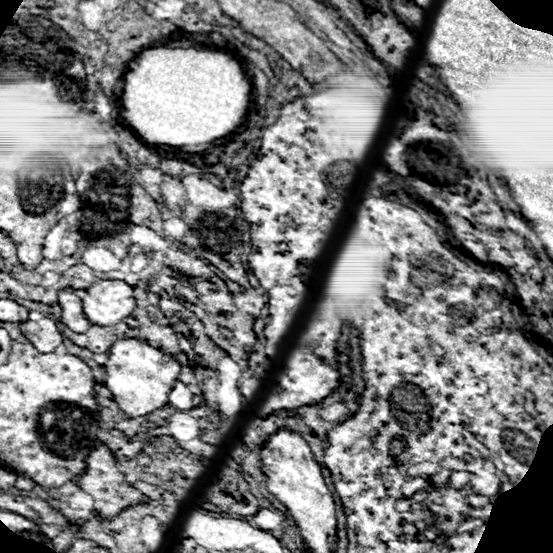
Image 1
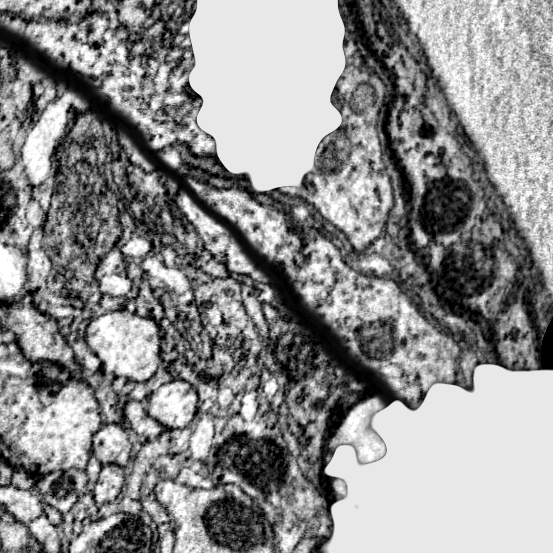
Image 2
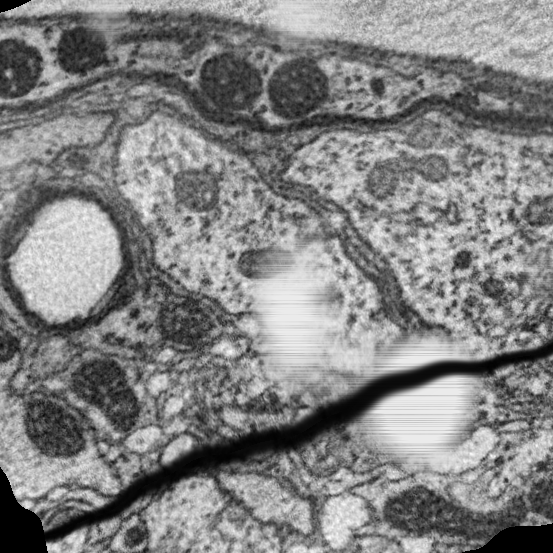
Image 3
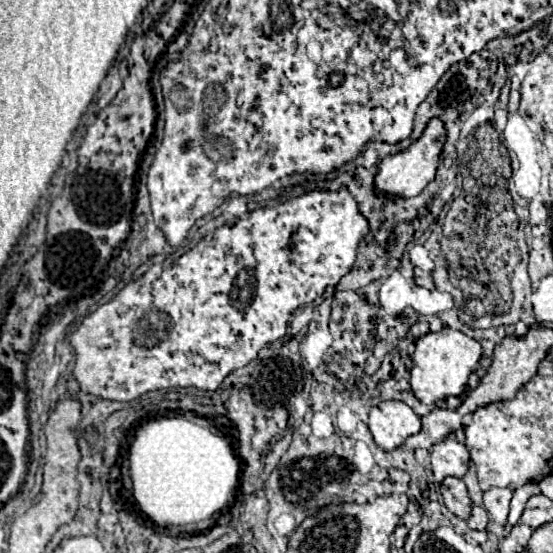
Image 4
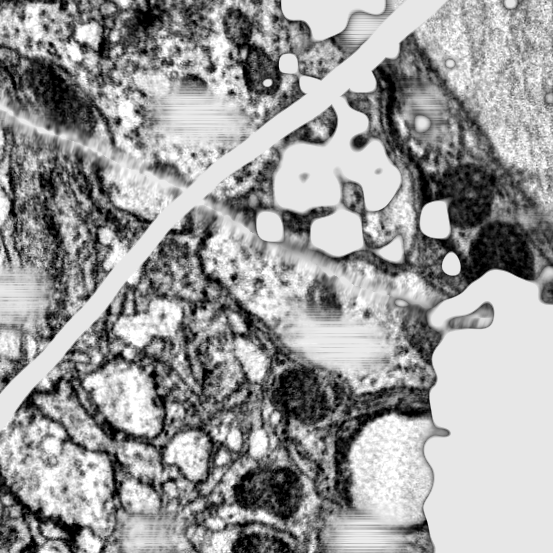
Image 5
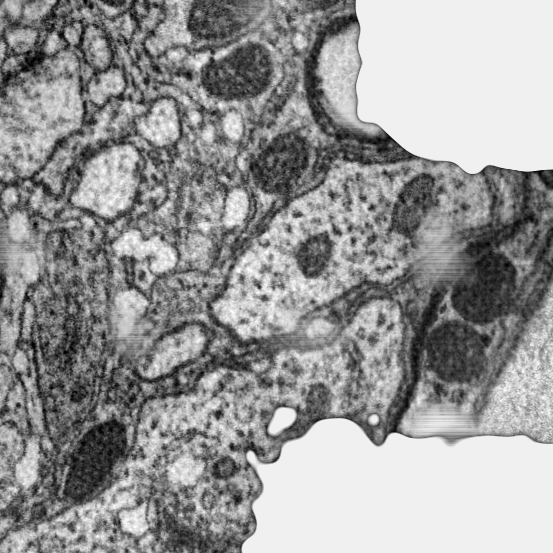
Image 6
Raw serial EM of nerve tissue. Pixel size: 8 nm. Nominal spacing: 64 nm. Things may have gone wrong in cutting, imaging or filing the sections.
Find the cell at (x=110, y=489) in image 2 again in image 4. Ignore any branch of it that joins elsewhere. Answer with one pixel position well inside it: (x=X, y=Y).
(x=454, y=493)

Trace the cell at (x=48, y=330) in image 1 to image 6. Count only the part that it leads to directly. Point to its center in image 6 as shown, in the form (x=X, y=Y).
(x=110, y=82)

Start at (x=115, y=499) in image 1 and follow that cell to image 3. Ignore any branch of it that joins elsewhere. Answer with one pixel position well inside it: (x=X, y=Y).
(x=274, y=501)

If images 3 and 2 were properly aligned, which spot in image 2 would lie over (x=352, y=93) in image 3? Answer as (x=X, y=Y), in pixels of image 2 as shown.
(x=424, y=158)

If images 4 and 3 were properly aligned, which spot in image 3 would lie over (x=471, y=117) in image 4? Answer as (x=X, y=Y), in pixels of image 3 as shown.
(x=485, y=391)

